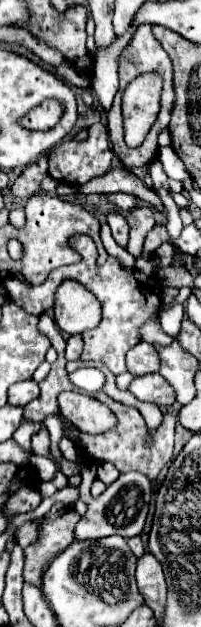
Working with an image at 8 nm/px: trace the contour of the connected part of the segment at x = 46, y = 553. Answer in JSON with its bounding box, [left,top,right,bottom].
[24,508,80,589]

